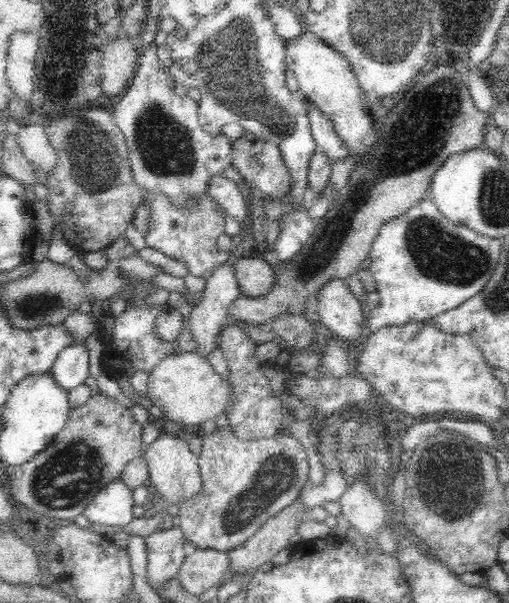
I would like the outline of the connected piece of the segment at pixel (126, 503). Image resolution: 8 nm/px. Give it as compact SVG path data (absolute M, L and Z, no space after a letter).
M118 477L112 483L108 483L102 491L98 491L90 507L86 507L84 515L90 523L110 525L118 531L126 529L126 525L134 519L132 509L136 503L132 499L132 493L134 491L124 485L122 477Z

